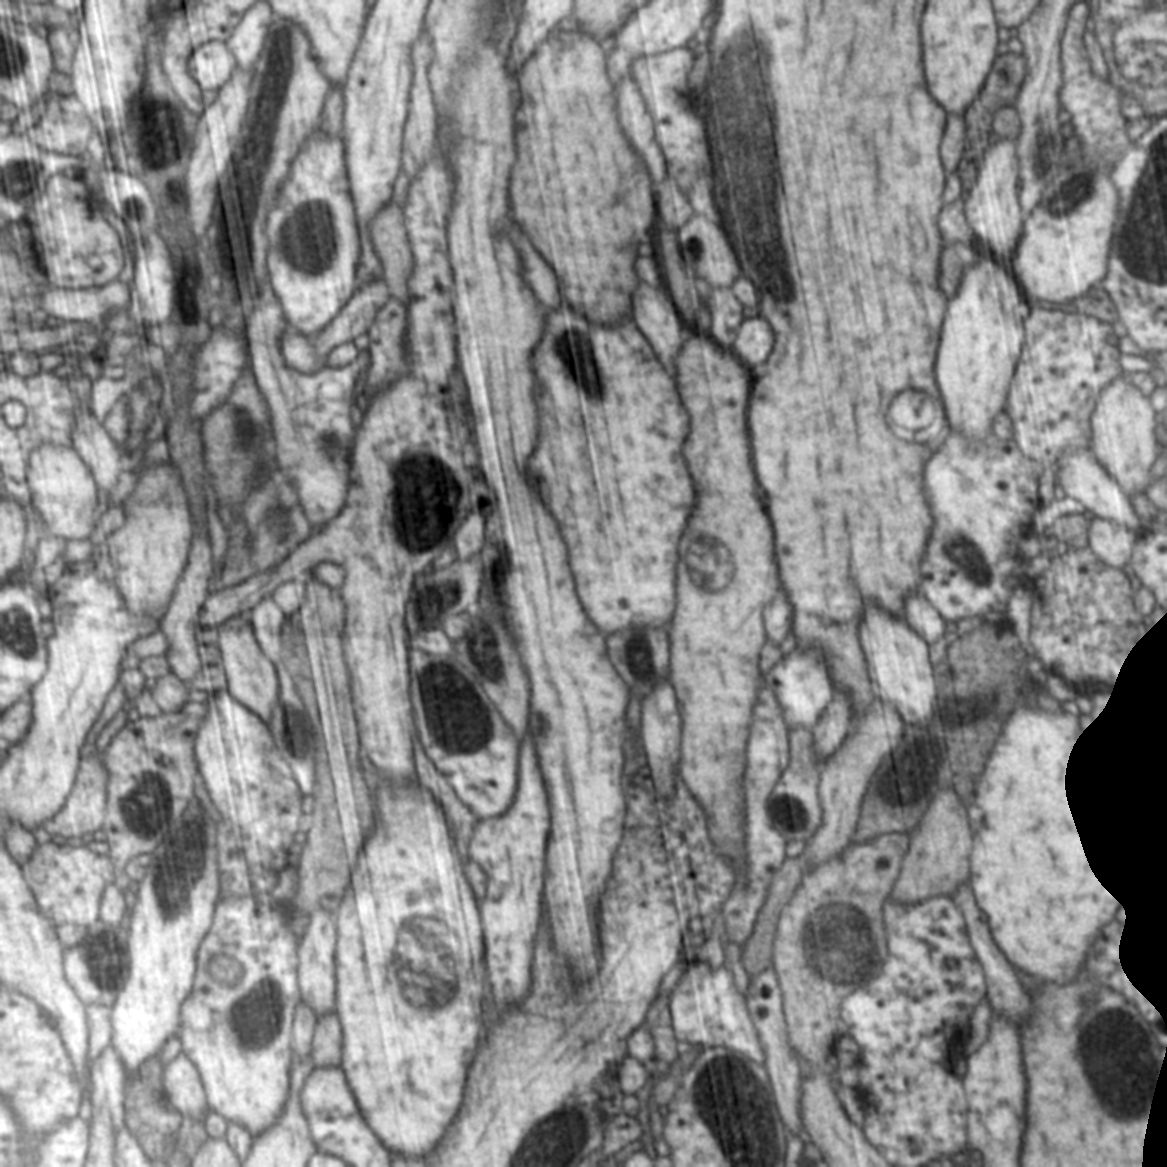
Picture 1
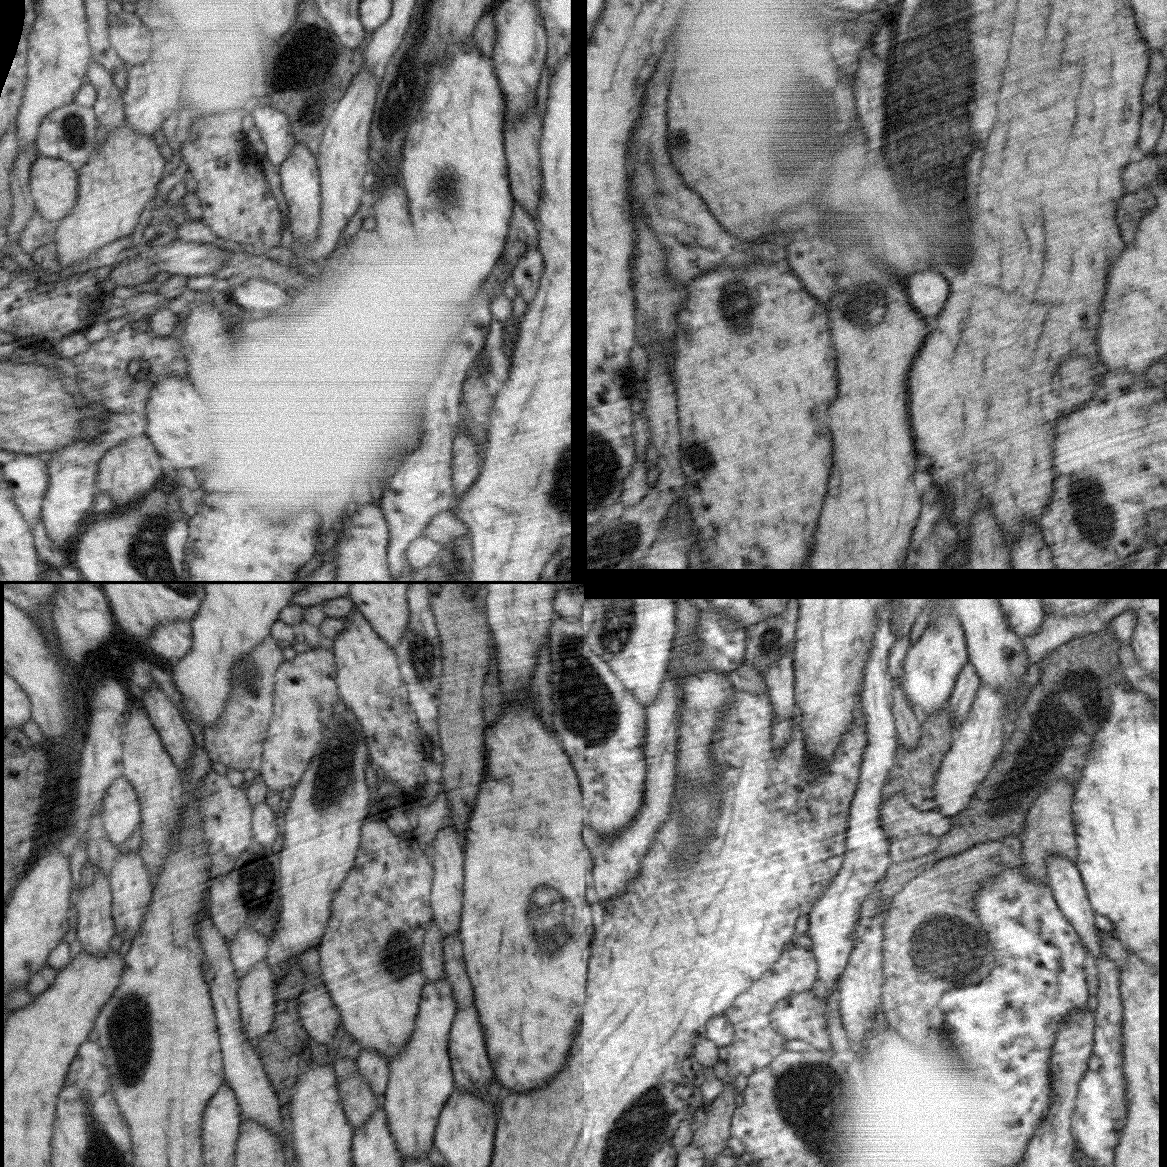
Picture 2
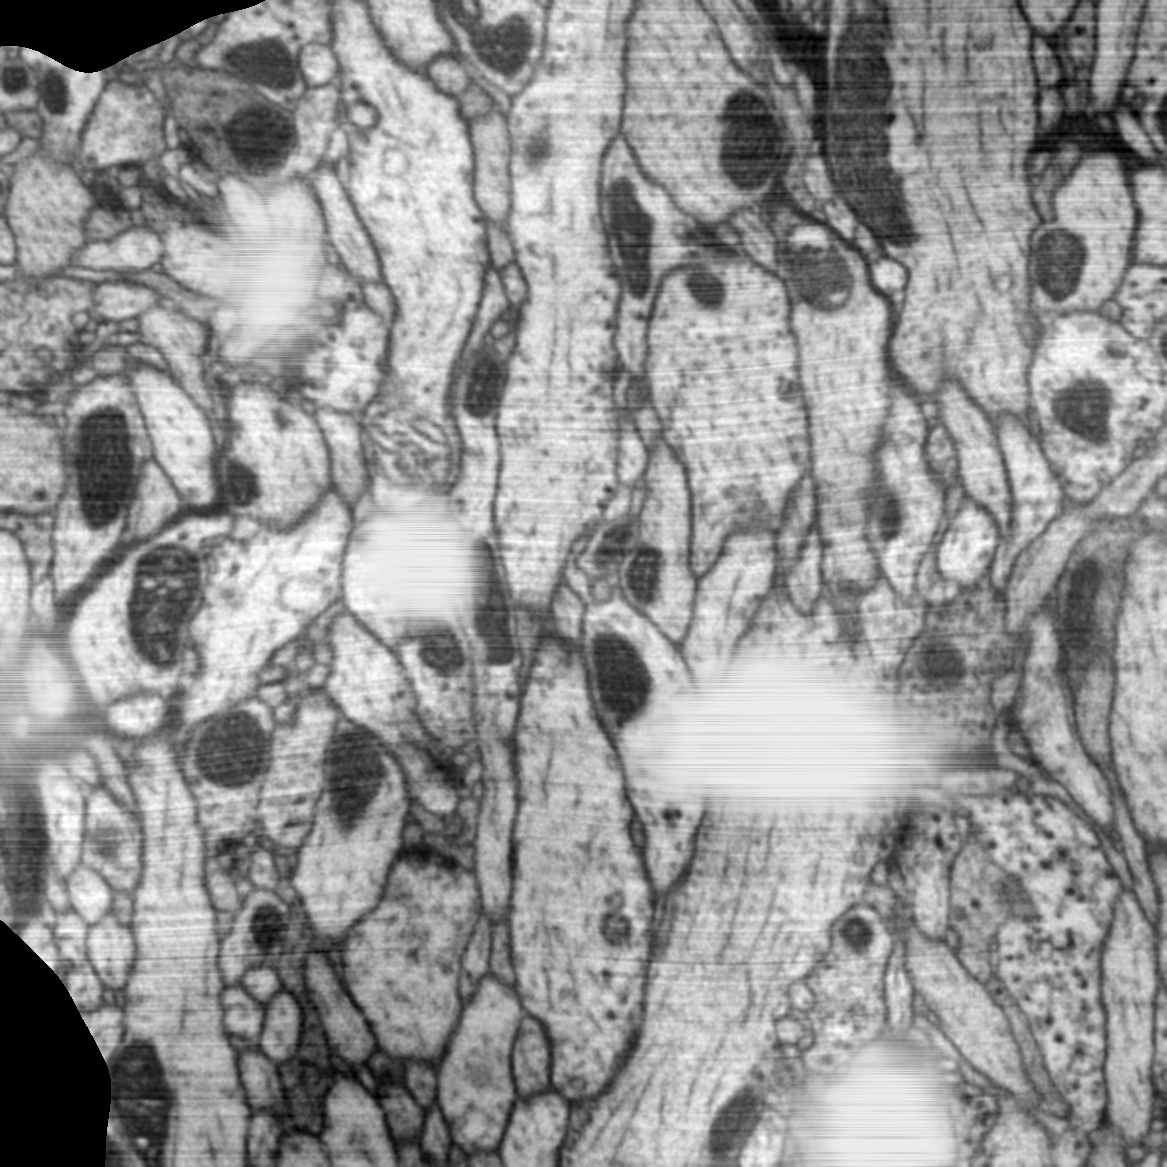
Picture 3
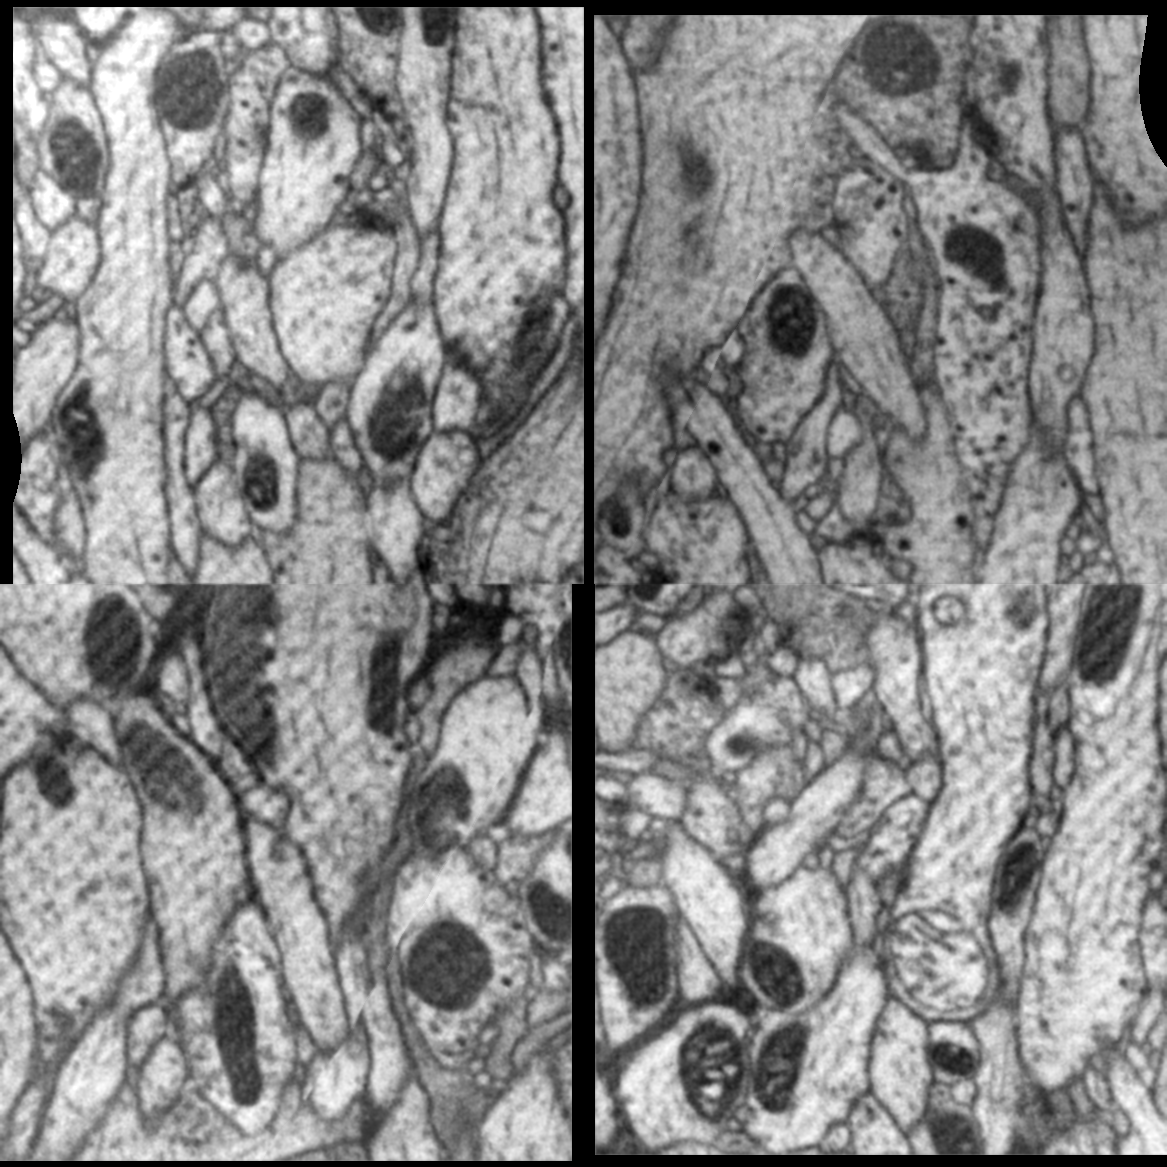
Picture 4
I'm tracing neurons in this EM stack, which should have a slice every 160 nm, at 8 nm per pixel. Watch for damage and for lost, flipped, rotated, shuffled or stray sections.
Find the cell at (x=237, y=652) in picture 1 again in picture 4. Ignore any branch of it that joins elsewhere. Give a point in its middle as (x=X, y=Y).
(x=901, y=1075)

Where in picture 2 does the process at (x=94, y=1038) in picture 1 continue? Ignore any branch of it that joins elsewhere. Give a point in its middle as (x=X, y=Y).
(x=246, y=950)

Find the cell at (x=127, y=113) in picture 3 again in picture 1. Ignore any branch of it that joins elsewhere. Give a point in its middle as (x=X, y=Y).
(x=65, y=129)

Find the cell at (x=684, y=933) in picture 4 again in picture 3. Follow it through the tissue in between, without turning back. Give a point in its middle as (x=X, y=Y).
(x=155, y=504)

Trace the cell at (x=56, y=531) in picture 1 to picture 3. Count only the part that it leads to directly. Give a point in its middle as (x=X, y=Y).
(x=182, y=441)

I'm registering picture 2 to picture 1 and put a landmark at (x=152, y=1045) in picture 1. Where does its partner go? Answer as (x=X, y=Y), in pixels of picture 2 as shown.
(x=293, y=998)

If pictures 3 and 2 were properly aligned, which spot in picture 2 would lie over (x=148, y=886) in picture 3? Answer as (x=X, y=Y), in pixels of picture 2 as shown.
(x=175, y=796)

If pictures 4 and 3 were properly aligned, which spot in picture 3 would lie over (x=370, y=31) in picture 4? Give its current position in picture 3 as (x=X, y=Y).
(x=427, y=657)

